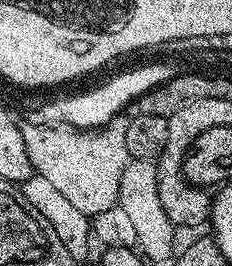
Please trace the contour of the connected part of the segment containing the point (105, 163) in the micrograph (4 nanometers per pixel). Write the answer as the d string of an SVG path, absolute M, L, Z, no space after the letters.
M126 113L115 115L115 122L111 126L96 127L94 130L77 129L64 122L50 124L31 124L26 121L19 122L21 140L25 140L25 152L29 152L29 160L34 173L50 181L70 203L87 217L95 217L103 211L118 203L121 173L124 172L129 161L125 159L125 117Z

